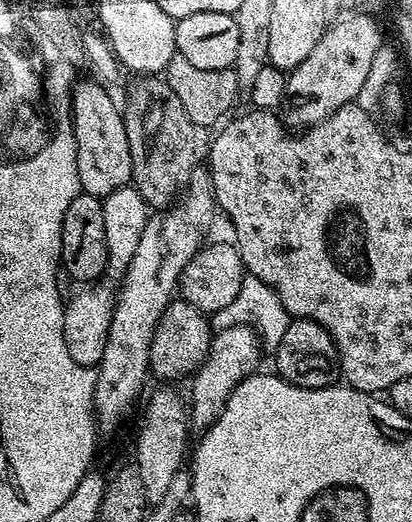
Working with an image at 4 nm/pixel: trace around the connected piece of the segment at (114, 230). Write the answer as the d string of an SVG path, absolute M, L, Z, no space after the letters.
M127 187L112 191L112 195L101 198L104 211L104 239L108 242L108 277L87 284L74 298L65 302L64 315L64 343L68 343L68 355L76 359L76 363L87 367L96 367L101 363L104 355L104 343L108 343L108 327L112 327L114 302L116 294L128 263L132 255L136 255L136 247L140 243L140 235L144 231L148 220L148 206L146 200L138 194L137 189Z

